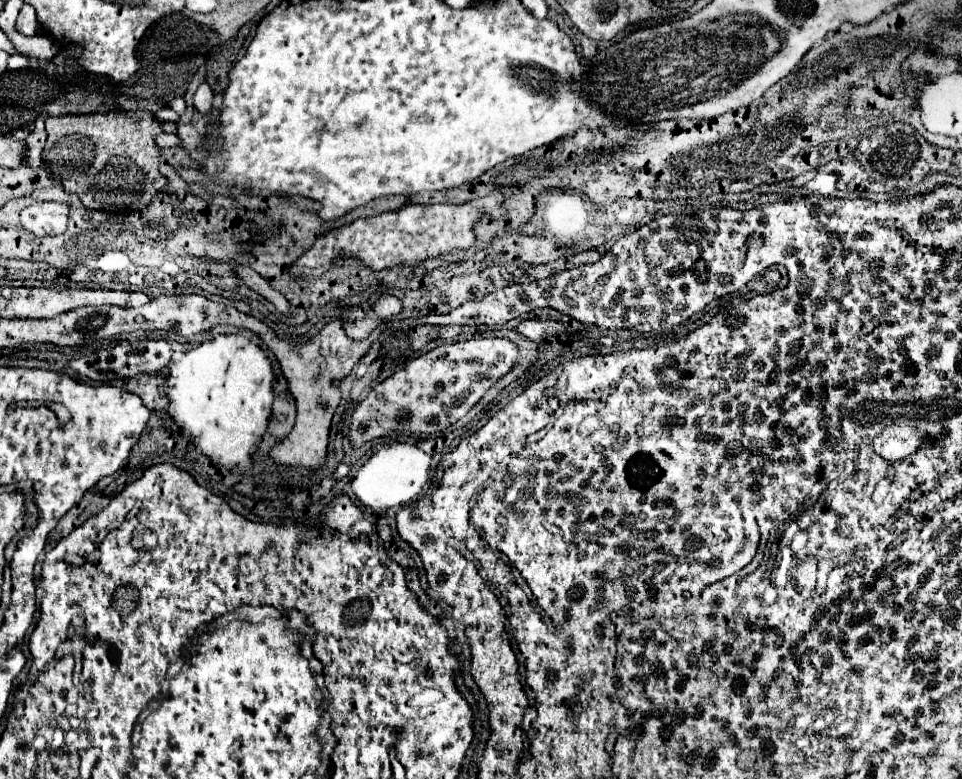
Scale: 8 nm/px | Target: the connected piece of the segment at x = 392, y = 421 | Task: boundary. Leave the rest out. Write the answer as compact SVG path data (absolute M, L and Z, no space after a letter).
M475 338L472 340L458 341L456 344L438 346L430 352L415 358L400 372L394 372L392 378L386 378L380 382L352 412L350 428L348 428L348 440L354 448L364 446L366 442L386 436L394 430L408 430L408 432L420 432L420 434L434 434L440 430L446 430L450 424L458 422L460 416L466 416L468 410L492 388L502 376L506 376L520 352L516 344L510 344L506 338Z

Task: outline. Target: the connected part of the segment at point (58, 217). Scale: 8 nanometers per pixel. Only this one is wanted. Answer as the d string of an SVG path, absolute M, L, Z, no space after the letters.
M36 202L20 212L20 224L34 236L62 234L68 224L68 206L60 202Z

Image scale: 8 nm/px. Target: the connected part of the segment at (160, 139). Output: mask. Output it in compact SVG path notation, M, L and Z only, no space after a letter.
M162 132L156 136L156 144L160 148L176 147L179 144L179 138L176 134Z

